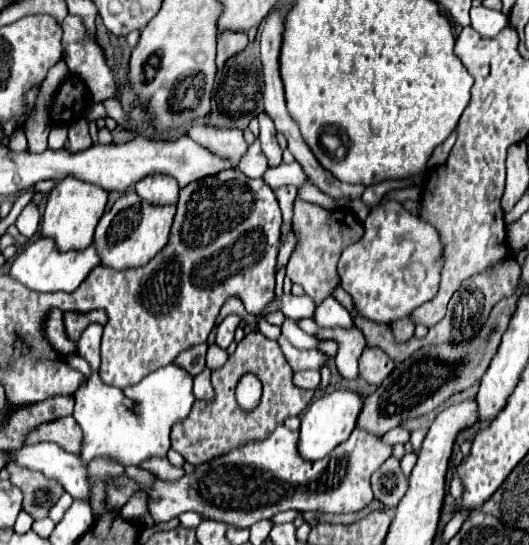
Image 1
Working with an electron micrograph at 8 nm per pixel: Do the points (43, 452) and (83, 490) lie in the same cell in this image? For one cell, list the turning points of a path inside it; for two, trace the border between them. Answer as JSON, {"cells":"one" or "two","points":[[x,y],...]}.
{"cells":"one","points":[[77,489]]}

